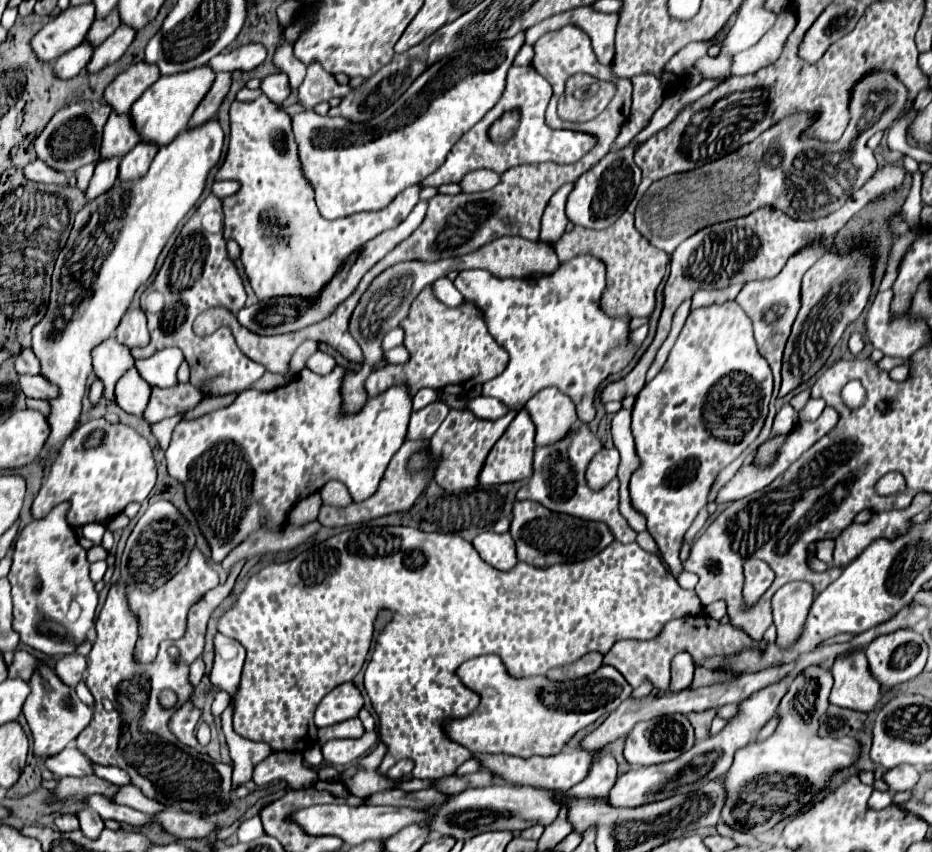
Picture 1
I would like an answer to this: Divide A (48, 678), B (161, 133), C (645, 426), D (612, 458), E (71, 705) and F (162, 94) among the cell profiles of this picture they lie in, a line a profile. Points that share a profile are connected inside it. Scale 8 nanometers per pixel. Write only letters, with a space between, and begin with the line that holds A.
A E
B F
C
D

